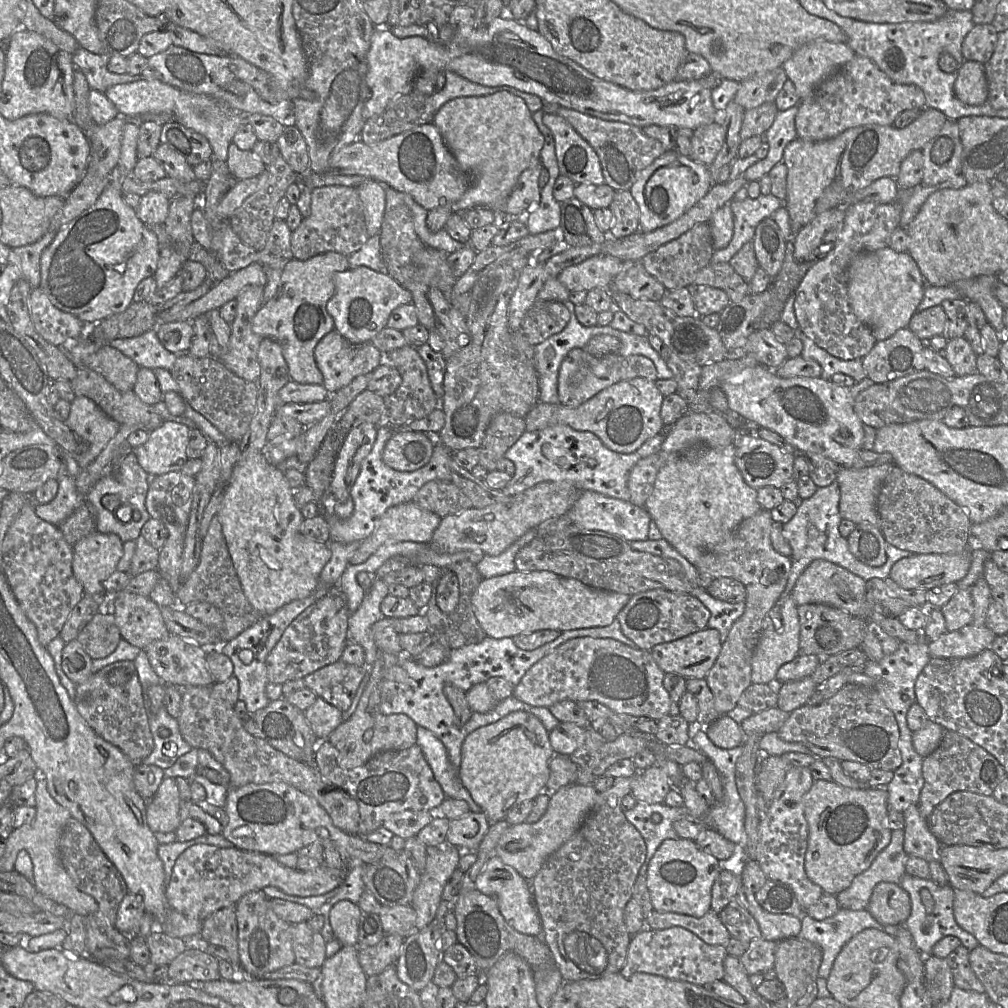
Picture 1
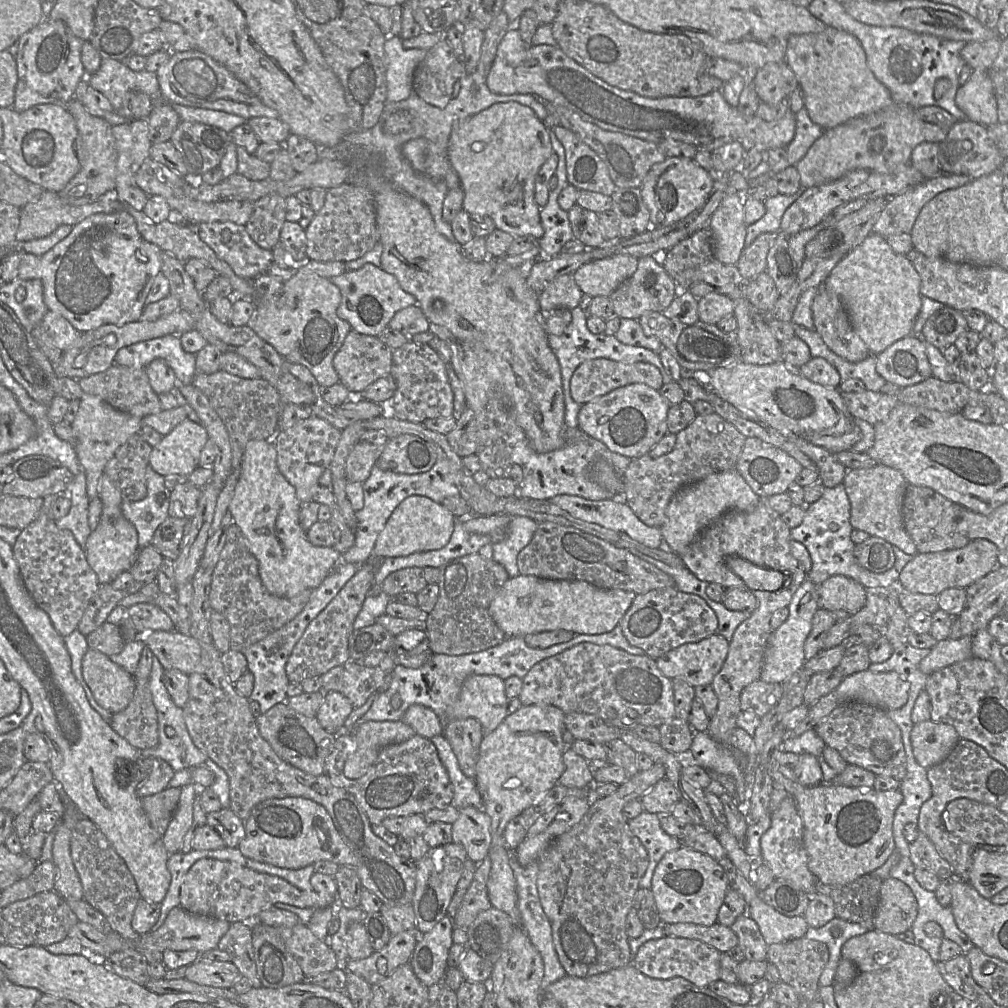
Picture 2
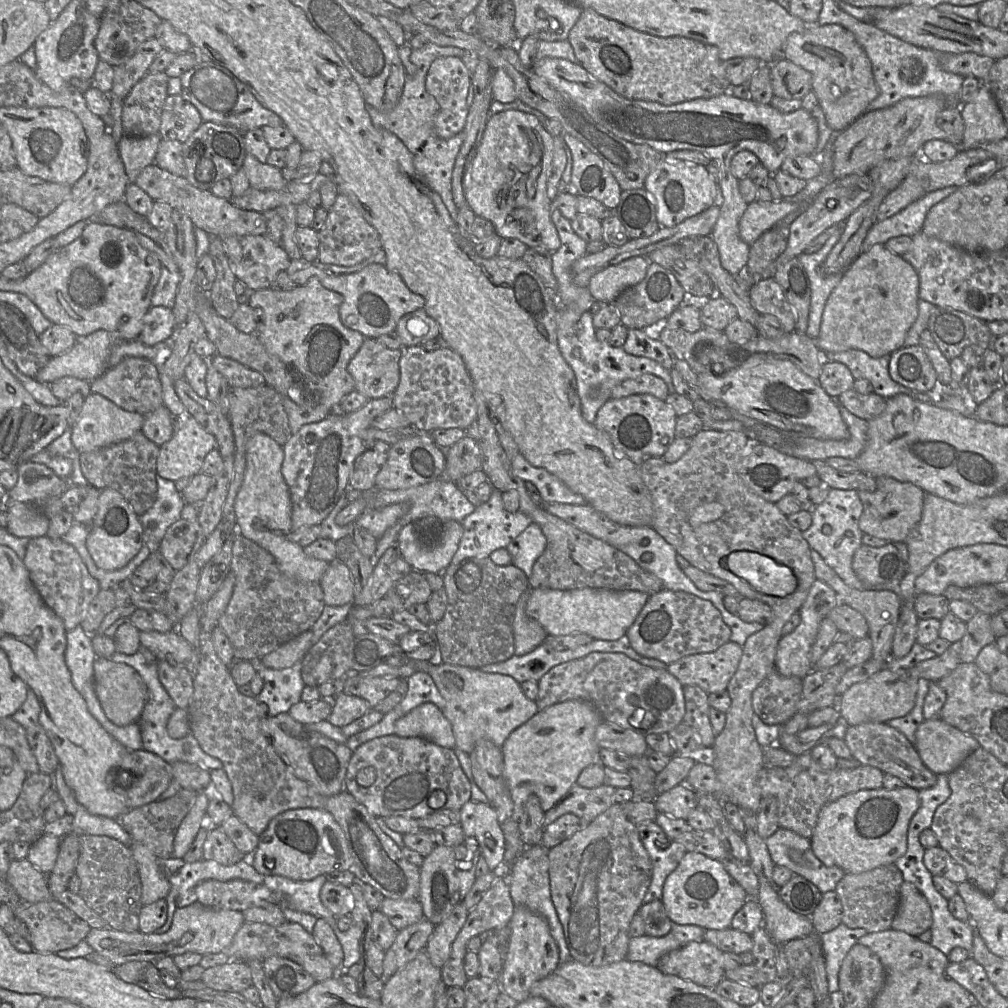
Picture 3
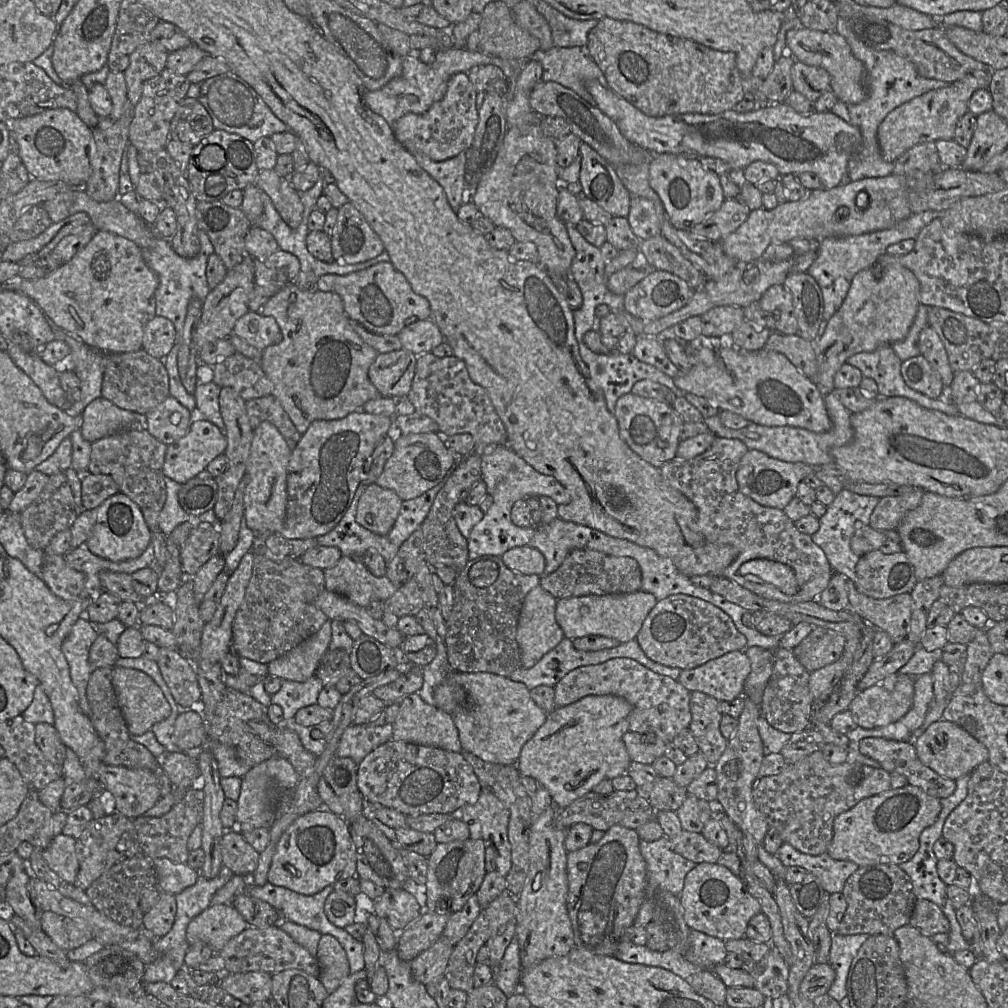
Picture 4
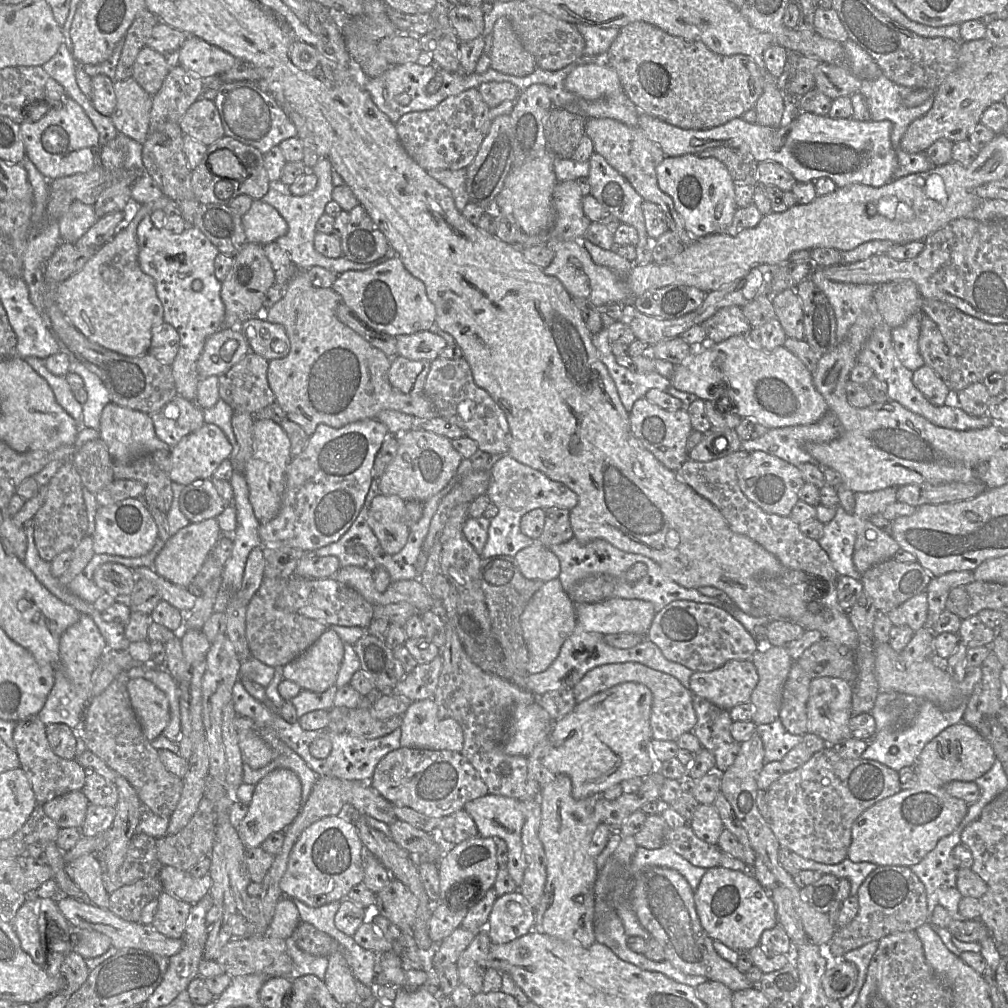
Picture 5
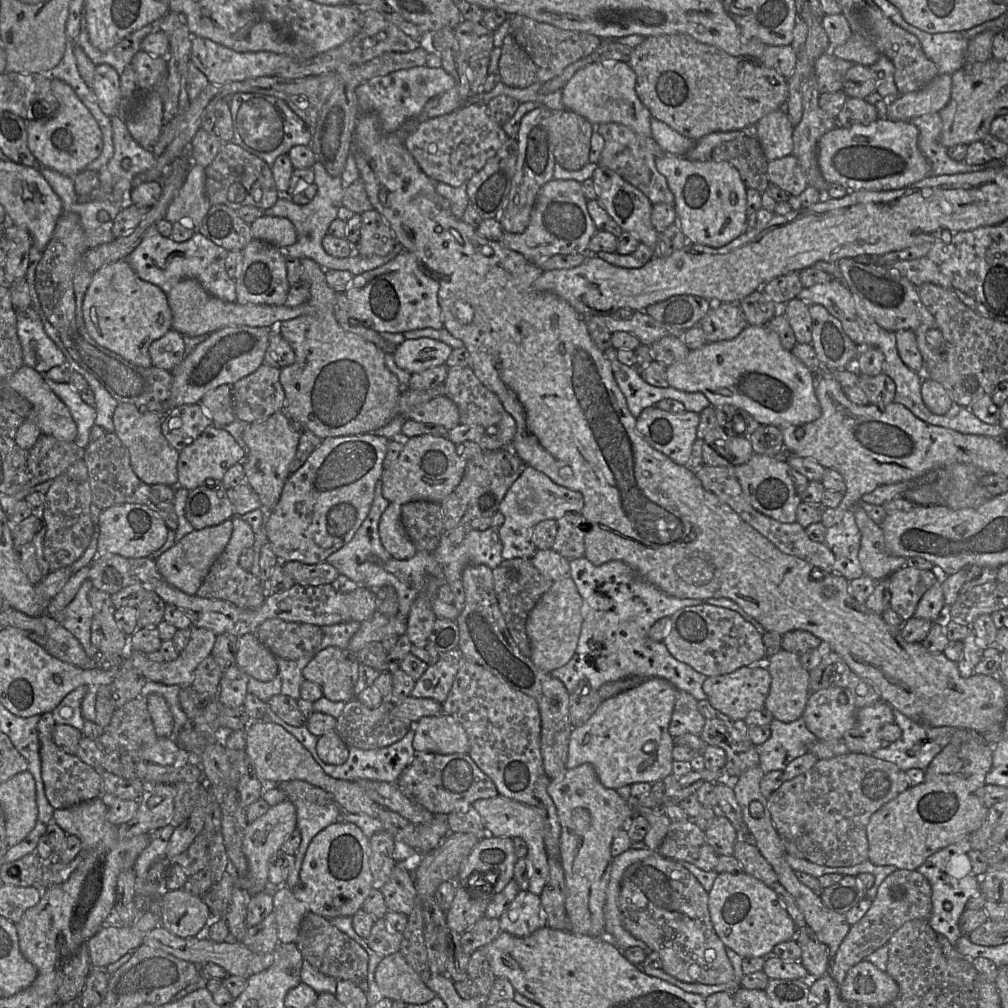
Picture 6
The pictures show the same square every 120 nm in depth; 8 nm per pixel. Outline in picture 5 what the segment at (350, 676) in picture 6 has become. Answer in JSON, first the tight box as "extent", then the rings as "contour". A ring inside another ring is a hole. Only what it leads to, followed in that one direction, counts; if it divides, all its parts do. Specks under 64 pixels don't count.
{"extent":[283,627,344,693],"contour":[[[328,627],[302,655],[283,666],[283,677],[302,689],[323,693],[335,685],[343,656],[344,643]]]}

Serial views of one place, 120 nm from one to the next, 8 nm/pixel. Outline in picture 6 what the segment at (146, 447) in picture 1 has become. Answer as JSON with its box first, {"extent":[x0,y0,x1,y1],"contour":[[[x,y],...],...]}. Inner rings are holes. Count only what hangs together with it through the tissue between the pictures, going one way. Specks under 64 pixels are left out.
{"extent":[177,424,247,491],"contour":[[[213,424],[203,431],[190,445],[179,452],[177,483],[188,491],[209,483],[220,483],[227,470],[243,462],[247,449],[242,448],[224,428]]]}

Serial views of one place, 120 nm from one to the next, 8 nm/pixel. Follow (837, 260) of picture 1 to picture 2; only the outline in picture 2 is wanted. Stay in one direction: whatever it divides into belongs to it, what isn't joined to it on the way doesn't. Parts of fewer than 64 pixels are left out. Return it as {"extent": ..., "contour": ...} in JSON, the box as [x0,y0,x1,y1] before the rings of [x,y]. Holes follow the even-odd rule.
{"extent":[811,286,871,363],"contour":[[[824,286],[818,288],[811,309],[814,329],[830,350],[853,363],[871,355],[864,341],[853,329],[840,300]]]}

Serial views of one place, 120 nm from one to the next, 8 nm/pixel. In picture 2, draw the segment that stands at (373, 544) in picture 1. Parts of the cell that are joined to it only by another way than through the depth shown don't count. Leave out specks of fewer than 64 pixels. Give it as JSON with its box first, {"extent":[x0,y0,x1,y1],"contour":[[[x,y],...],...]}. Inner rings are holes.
{"extent":[372,497,456,559],"contour":[[[407,497],[395,508],[379,533],[372,550],[372,559],[402,557],[415,552],[441,549],[449,542],[456,521],[456,517],[443,505],[427,497]]]}

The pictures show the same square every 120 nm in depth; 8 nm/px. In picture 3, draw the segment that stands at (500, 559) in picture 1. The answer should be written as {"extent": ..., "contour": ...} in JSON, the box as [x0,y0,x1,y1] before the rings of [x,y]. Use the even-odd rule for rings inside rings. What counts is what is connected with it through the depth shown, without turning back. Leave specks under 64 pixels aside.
{"extent":[505,523,547,577],"contour":[[[531,523],[505,549],[511,555],[512,565],[521,569],[529,577],[534,563],[546,546],[547,539],[544,533],[538,525]]]}

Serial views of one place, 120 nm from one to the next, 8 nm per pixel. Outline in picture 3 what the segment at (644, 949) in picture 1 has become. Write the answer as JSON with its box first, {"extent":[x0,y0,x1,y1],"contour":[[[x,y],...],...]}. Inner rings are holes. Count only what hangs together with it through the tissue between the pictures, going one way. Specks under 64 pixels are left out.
{"extent":[656,942,724,989],"contour":[[[690,942],[661,957],[656,968],[663,974],[714,989],[724,979],[723,953],[709,942]]]}

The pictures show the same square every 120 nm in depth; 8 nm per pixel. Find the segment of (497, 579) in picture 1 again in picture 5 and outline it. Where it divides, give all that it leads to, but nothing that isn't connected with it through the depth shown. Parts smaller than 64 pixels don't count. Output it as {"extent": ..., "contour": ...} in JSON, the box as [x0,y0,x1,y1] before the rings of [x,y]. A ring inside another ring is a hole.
{"extent":[576,598,655,635],"contour":[[[608,598],[576,605],[576,625],[589,633],[646,635],[655,614],[650,601]]]}

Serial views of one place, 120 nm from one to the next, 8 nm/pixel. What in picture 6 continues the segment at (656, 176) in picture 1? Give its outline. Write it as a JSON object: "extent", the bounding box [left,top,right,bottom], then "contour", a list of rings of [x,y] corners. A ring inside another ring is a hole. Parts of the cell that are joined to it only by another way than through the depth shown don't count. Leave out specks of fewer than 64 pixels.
{"extent":[656,152,747,248],"contour":[[[665,152],[656,159],[656,166],[675,196],[677,223],[687,241],[720,248],[747,231],[747,187],[732,164],[713,159],[690,160]]]}

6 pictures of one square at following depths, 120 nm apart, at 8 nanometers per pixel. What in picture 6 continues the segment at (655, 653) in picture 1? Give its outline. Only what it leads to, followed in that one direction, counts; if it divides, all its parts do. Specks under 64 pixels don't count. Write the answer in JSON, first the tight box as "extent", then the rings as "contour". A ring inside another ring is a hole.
{"extent":[702,663,771,720],"contour":[[[764,663],[741,667],[732,673],[720,676],[710,676],[703,682],[702,689],[705,692],[710,705],[734,720],[744,720],[752,710],[764,709],[765,700],[771,686],[771,675]]]}

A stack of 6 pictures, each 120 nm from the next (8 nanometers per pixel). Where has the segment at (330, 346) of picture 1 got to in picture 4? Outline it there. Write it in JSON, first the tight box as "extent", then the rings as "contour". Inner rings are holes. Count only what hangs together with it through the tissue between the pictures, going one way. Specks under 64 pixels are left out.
{"extent":[368,350,417,399],"contour":[[[408,350],[378,353],[368,377],[381,397],[403,399],[409,393],[415,375],[417,355]]]}

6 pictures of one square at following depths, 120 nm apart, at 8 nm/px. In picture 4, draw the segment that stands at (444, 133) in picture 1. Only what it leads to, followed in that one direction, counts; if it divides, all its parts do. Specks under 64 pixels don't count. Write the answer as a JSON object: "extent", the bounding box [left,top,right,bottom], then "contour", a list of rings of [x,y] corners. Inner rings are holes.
{"extent":[470,124,576,272],"contour":[[[541,124],[510,126],[503,144],[491,164],[470,194],[470,200],[479,213],[488,218],[496,227],[508,229],[517,242],[533,242],[538,249],[539,266],[545,271],[569,272],[576,255],[565,223],[557,212],[558,196],[561,189],[558,176],[557,142],[542,132]]]}

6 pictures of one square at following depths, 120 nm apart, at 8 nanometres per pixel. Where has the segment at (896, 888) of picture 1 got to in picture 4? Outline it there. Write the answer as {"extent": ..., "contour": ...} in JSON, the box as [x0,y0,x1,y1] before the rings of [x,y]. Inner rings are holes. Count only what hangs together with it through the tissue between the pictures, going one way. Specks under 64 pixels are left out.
{"extent":[909,899,950,937],"contour":[[[917,899],[909,925],[923,935],[932,937],[938,933],[948,933],[950,923],[937,904],[926,899]]]}

